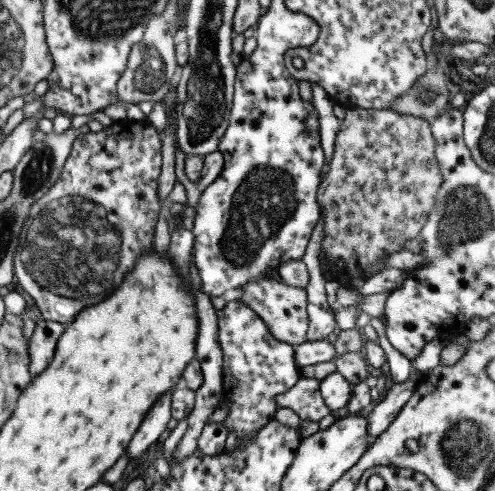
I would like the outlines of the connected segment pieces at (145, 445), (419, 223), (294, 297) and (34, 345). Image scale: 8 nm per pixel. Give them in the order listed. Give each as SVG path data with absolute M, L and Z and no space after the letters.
M181 385L174 386L168 390L146 413L142 424L132 436L130 444L126 446L125 456L129 456L129 463L133 459L141 457L145 451L151 451L162 432L166 430L166 424L172 420L172 396Z
M354 107L346 111L336 135L334 154L328 172L317 190L317 202L324 208L324 237L321 252L324 270L332 273L342 287L350 287L351 280L368 280L382 272L380 260L404 250L408 240L420 234L428 214L436 206L438 186L444 182L436 161L436 141L430 122L414 116L402 115L396 110L374 110Z
M258 277L258 279L252 279L252 281L248 281L248 284L240 287L239 302L244 302L244 306L248 306L263 319L275 340L294 347L307 342L309 320L306 310L308 299L305 288L290 286L273 277Z
M44 319L36 322L36 329L29 341L32 376L44 371L54 359L58 340L66 331L67 325Z

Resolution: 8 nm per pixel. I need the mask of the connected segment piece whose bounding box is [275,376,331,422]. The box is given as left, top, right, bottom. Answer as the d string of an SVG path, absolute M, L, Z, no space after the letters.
M300 376L295 386L275 397L275 402L282 408L292 408L301 420L320 422L331 413L322 397L320 384L315 378Z

